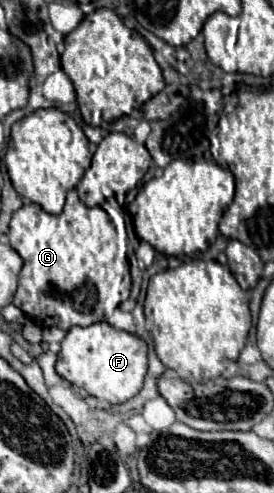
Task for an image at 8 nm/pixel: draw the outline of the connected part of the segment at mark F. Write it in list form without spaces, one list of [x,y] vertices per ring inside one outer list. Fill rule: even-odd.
[[[105,320],[95,322],[87,328],[75,326],[61,342],[61,352],[57,356],[57,374],[69,380],[75,388],[95,396],[97,400],[121,404],[137,396],[143,388],[143,378],[147,374],[147,344],[137,334],[117,330]]]

